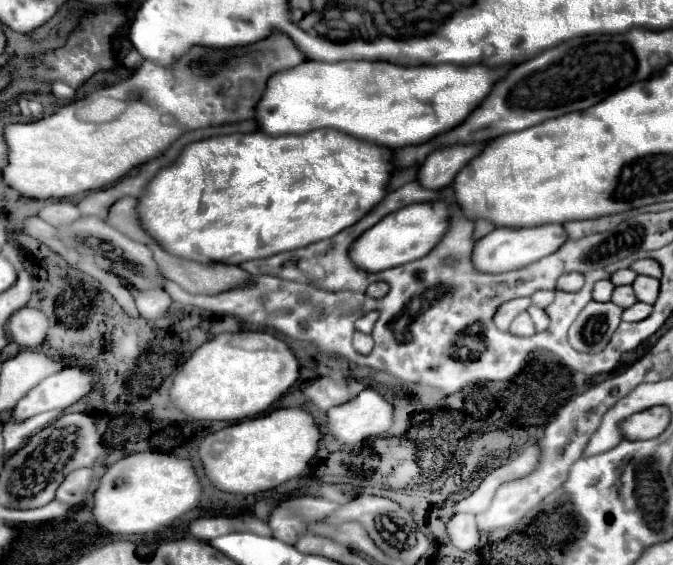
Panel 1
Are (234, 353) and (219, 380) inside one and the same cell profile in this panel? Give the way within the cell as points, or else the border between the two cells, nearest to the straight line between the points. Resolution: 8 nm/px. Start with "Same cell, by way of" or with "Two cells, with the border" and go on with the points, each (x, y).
Same cell, by way of (233, 367)

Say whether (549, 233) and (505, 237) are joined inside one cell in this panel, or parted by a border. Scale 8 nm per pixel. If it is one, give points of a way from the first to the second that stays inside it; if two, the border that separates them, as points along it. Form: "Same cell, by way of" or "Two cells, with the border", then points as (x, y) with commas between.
Same cell, by way of (527, 240)

